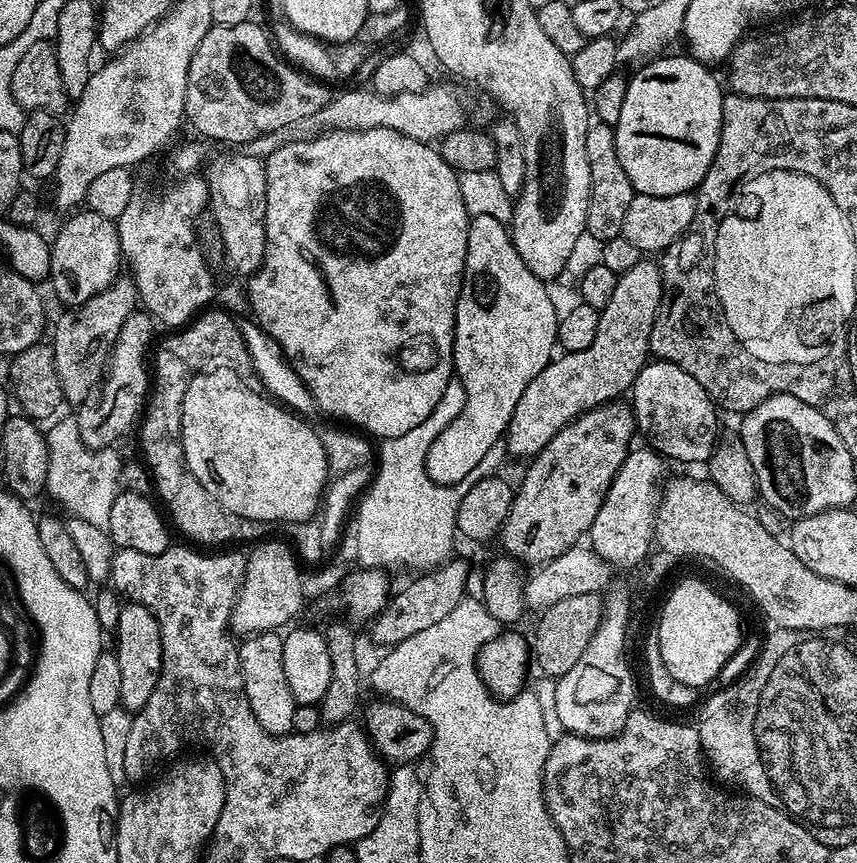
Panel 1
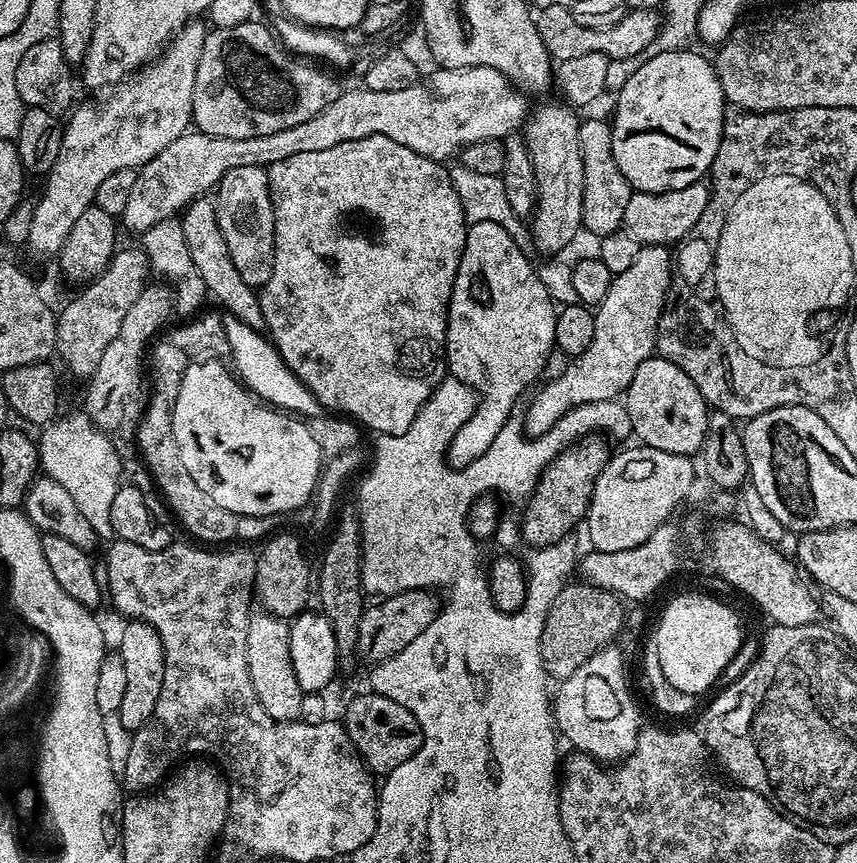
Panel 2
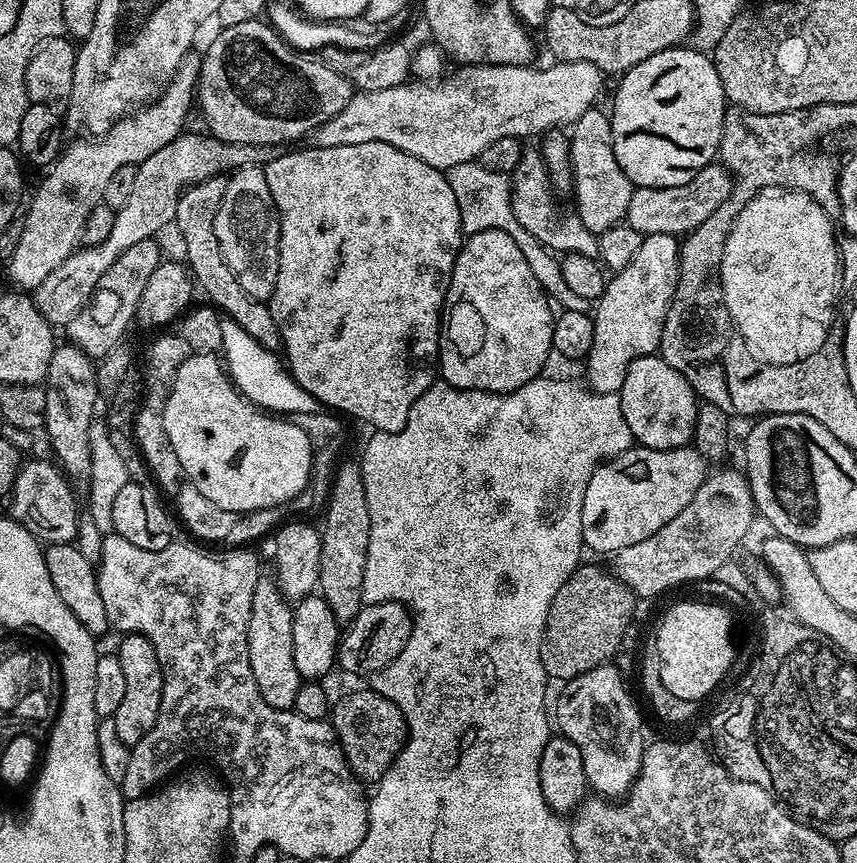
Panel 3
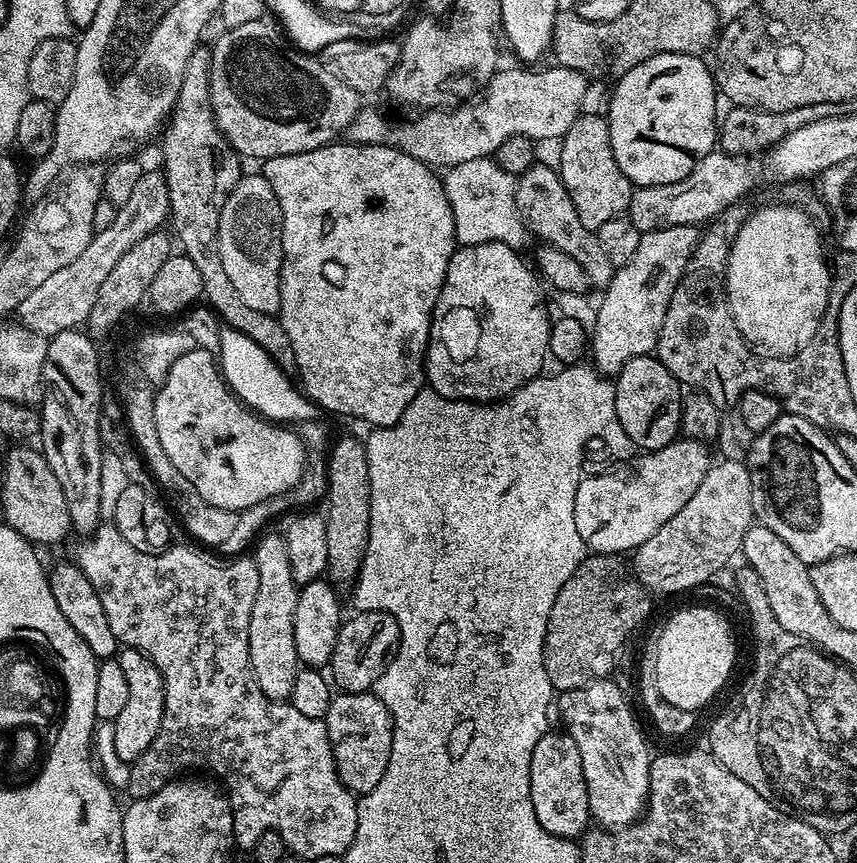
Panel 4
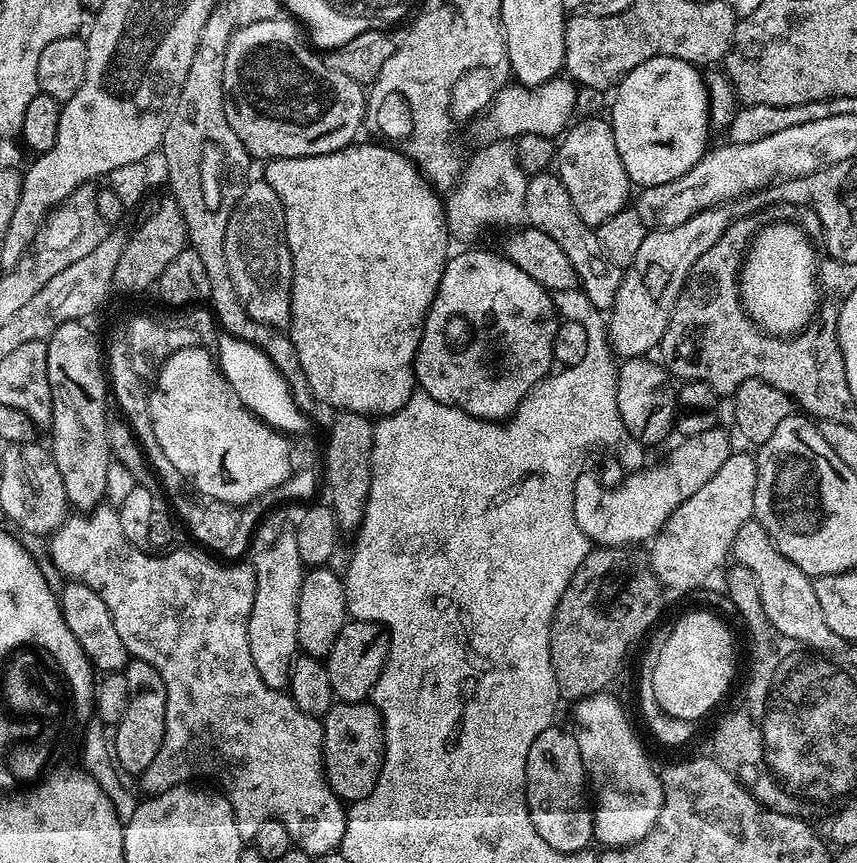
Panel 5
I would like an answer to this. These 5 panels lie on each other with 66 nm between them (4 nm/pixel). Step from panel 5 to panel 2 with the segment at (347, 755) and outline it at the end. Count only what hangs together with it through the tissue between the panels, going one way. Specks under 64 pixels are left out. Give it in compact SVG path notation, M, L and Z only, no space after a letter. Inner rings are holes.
M365 690L344 708L342 723L356 753L373 773L387 774L394 766L402 766L420 748L424 735L418 726L418 718L406 706L398 706L394 698ZM380 772L380 773L379 773Z

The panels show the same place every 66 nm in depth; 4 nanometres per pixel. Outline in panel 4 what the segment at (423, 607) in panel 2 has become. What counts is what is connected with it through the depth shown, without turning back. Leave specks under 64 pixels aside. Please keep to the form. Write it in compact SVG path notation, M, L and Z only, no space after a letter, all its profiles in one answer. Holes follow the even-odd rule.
M356 612L353 617L341 623L330 661L330 676L345 692L366 692L386 670L400 644L400 623L389 612Z

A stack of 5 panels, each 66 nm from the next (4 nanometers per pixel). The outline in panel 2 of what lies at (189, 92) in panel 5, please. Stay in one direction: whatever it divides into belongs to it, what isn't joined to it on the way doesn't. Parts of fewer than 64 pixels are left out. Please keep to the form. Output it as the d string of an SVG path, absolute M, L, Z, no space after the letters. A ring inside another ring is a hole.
M212 198L193 200L184 209L179 217L184 241L190 250L190 258L194 258L194 266L202 278L207 295L212 296L221 304L223 311L246 326L260 330L264 328L262 318L262 306L257 289L246 286L242 282L242 274L234 266L234 258L230 258L230 250L226 250L226 238L222 238L222 230L218 226L218 214L216 213L216 201Z

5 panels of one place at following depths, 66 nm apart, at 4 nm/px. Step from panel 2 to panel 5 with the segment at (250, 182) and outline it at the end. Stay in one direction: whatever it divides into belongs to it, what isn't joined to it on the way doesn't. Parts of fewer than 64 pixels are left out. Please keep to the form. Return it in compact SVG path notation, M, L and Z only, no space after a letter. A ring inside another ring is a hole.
M256 178L253 184L245 186L244 193L237 200L235 197L228 214L228 225L224 238L224 254L228 273L246 314L254 322L281 330L287 329L292 322L292 255L288 244L284 241L285 226L284 207L278 194L274 194L272 187L263 178Z

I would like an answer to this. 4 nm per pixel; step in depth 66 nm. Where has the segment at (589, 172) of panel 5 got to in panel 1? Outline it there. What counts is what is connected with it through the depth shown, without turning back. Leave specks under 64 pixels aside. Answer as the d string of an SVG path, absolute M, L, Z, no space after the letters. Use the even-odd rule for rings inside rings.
M589 123L586 134L586 162L590 162L590 202L586 210L586 232L596 242L603 242L621 235L622 222L626 222L626 210L637 196L622 162L618 162L616 129L610 124Z

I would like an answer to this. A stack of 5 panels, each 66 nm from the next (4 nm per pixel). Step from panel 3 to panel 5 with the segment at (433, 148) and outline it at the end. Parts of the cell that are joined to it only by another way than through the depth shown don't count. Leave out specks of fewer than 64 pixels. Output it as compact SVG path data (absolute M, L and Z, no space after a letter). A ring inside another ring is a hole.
M568 78L547 80L545 84L540 84L536 88L526 88L523 84L515 82L509 83L500 89L486 111L479 117L481 141L500 142L505 138L515 138L521 132L559 137L573 119L576 91L578 91L577 85Z

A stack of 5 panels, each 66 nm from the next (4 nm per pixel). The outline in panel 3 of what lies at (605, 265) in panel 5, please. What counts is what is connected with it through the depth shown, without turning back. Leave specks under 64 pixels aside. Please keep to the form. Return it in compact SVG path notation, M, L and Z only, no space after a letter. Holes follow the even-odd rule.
M525 147L522 158L518 158L518 166L514 166L510 174L510 179L514 218L518 218L518 226L522 226L522 230L530 230L530 234L534 234L534 238L538 238L538 242L553 253L573 252L599 257L597 233L586 230L575 211L563 212L560 209L560 204L556 201L557 189L552 187L552 176L548 173L543 151L539 147Z

